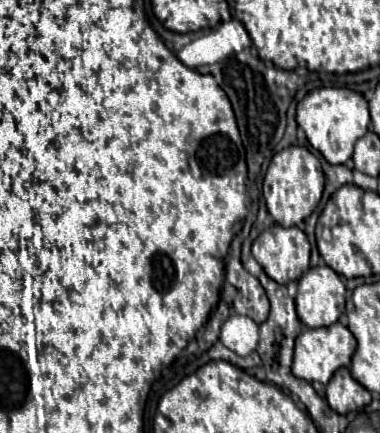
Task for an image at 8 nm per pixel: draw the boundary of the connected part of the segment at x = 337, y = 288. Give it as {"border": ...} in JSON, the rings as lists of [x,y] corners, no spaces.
{"border":[[[330,266],[310,268],[298,280],[296,312],[308,328],[334,324],[344,312],[346,286]]]}

